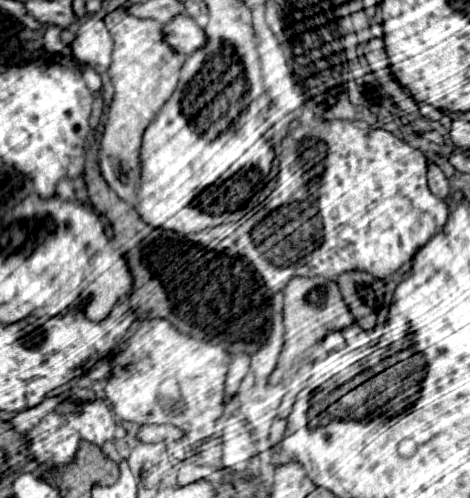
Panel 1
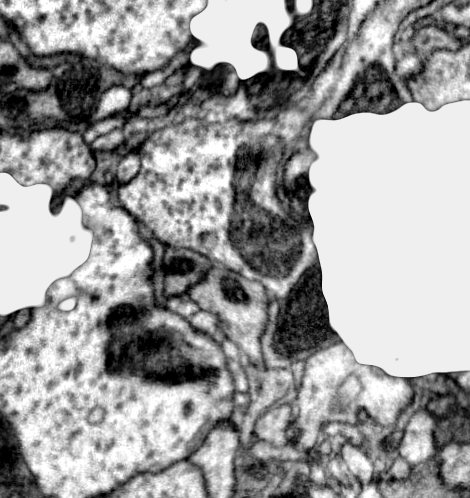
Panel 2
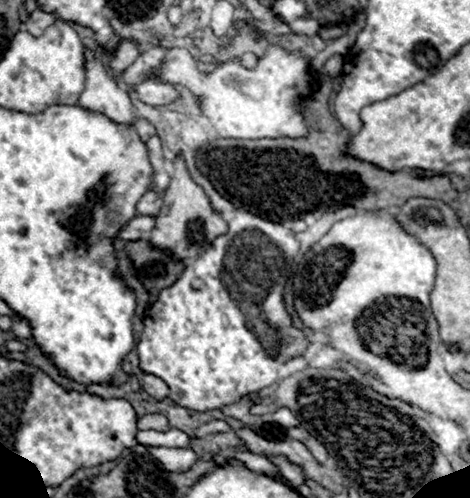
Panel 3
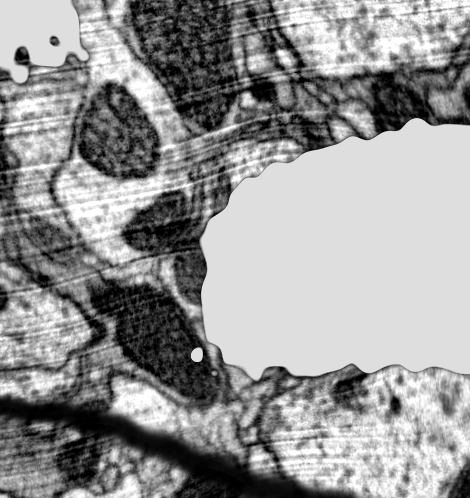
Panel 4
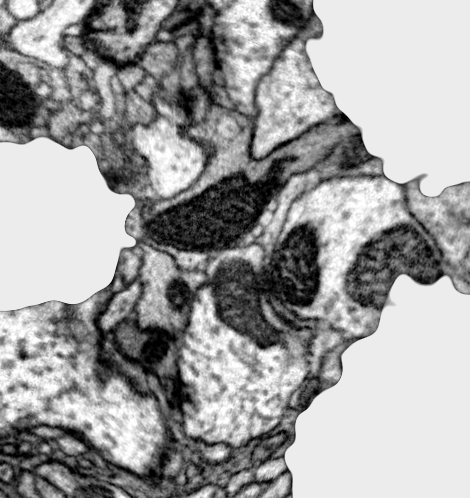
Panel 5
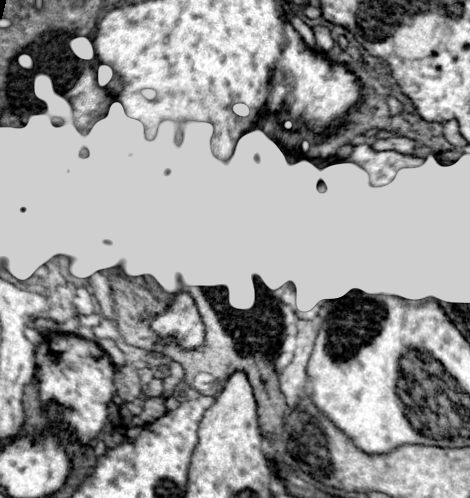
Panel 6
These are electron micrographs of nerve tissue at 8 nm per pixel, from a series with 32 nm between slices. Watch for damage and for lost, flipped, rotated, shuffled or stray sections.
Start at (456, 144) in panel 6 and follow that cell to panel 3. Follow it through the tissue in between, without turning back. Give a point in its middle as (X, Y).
(154, 421)

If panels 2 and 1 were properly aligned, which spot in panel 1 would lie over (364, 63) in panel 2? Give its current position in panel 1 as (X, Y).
(236, 37)

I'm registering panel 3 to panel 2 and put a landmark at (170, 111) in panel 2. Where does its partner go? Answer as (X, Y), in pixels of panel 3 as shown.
(220, 422)

